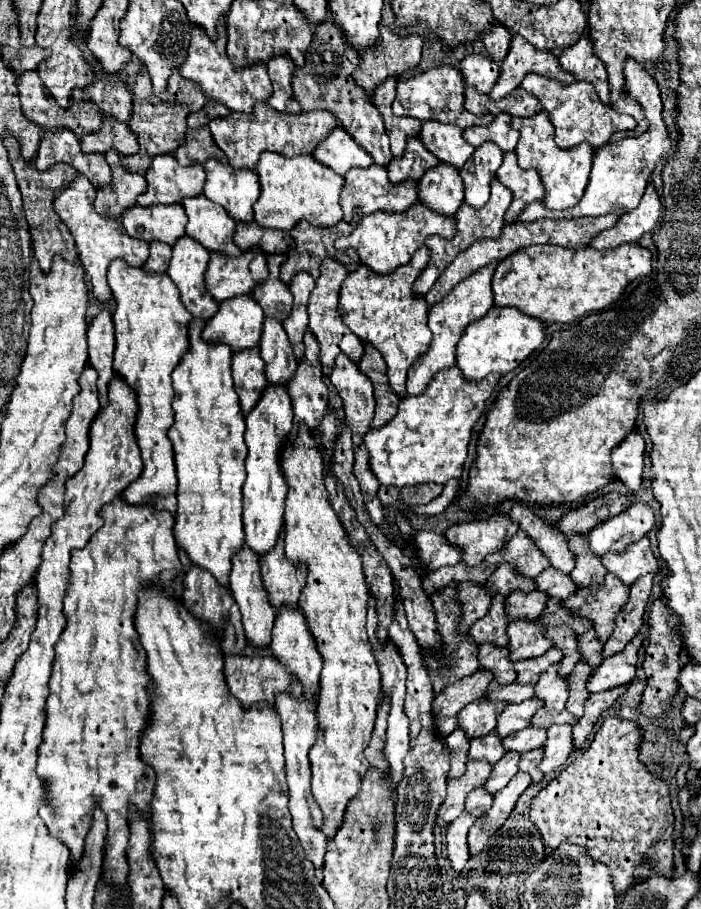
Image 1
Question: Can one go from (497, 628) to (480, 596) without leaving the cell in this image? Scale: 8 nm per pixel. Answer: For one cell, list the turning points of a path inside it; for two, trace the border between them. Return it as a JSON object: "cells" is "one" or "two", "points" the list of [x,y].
{"cells":"two","points":[[469,631],[471,629],[471,626],[477,620],[483,619],[483,616],[486,616],[490,612],[492,606],[492,599],[496,596],[496,594]]}

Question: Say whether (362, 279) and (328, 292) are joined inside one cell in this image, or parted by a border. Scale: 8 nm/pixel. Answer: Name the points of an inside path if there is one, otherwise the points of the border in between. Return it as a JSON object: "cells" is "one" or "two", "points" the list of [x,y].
{"cells":"two","points":[[348,273],[348,276],[341,284],[339,292],[339,312],[349,330],[356,334],[364,343]]}

